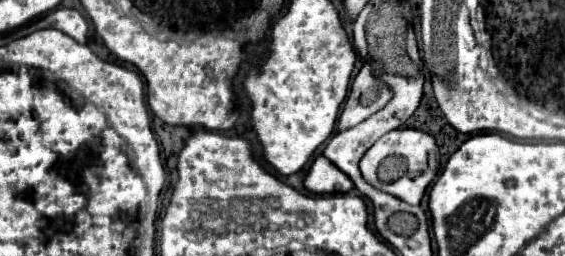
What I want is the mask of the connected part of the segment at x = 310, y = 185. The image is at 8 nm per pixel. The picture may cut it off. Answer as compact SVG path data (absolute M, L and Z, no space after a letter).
M319 155L313 161L313 165L305 177L305 189L311 193L319 193L319 195L347 193L353 189L353 183L327 157Z

